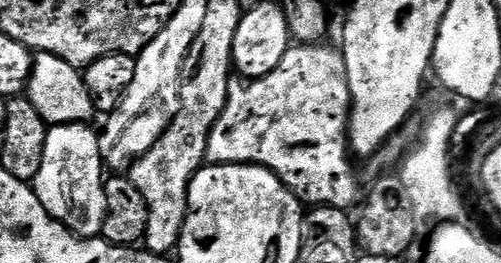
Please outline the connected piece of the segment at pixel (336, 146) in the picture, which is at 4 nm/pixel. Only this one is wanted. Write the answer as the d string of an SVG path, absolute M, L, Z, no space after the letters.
M291 45L288 53L284 53L284 61L268 73L268 77L259 79L243 79L241 77L231 78L230 88L226 104L222 110L221 117L216 121L212 133L208 137L208 149L206 150L207 160L211 164L216 163L259 163L261 167L267 167L272 173L280 177L280 181L297 199L302 200L306 205L321 205L323 207L341 207L350 209L358 199L358 179L354 176L354 167L350 164L352 152L348 142L348 132L350 129L350 90L348 89L348 73L346 72L346 62L341 50L337 46L326 47L327 45Z

